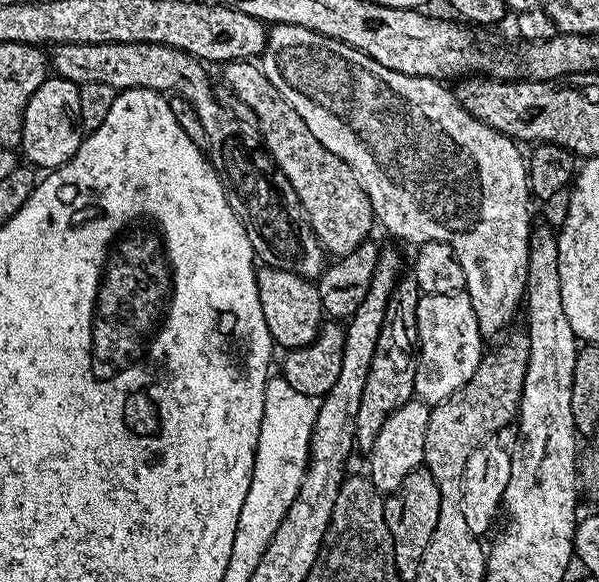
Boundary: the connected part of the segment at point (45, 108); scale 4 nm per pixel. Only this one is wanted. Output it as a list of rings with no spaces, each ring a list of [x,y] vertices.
[[[56,75],[46,77],[45,81],[31,95],[23,119],[23,139],[20,152],[30,166],[41,171],[52,171],[67,163],[75,155],[83,140],[83,130],[77,120],[79,115],[79,87]]]

